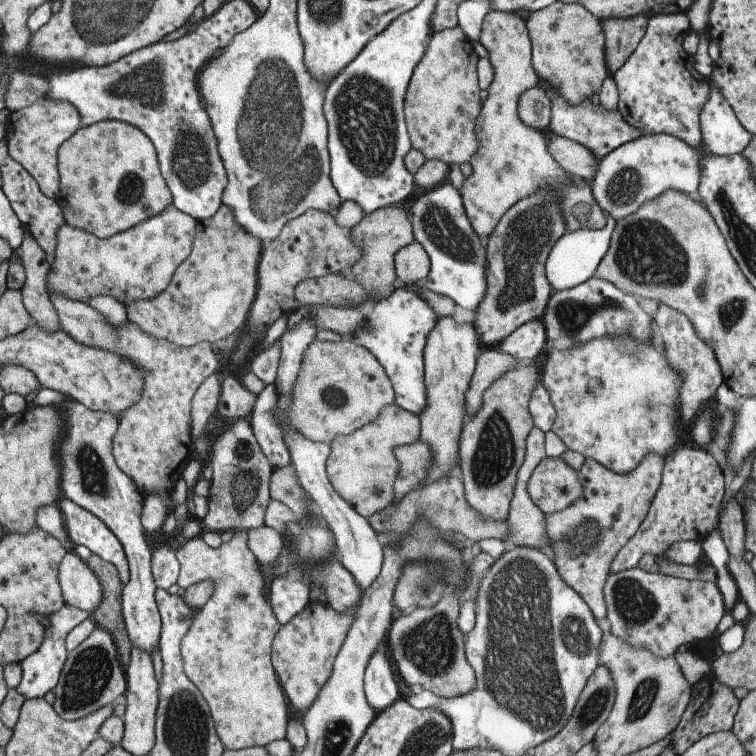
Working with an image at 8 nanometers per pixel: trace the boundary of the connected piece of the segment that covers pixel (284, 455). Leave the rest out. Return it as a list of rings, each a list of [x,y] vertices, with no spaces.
[[[275,384],[266,385],[257,395],[251,416],[248,418],[259,447],[269,460],[272,470],[291,464],[291,456],[283,437],[283,428],[275,419],[277,404]]]

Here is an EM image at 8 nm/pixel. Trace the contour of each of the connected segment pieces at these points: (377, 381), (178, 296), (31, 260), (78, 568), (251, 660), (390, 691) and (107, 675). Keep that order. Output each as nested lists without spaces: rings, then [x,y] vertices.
[[[348,336],[340,342],[312,341],[302,355],[300,376],[302,380],[295,384],[287,419],[303,437],[314,441],[331,443],[338,435],[349,435],[395,402],[385,368],[369,350]]]
[[[222,204],[214,216],[197,223],[197,231],[193,238],[190,256],[187,256],[186,260],[183,260],[182,264],[176,268],[168,288],[153,299],[137,301],[136,303],[129,305],[128,308],[126,308],[127,320],[130,323],[135,324],[136,327],[142,329],[148,336],[154,337],[155,339],[166,339],[183,347],[191,347],[198,343],[210,343],[211,345],[218,344],[218,342],[229,337],[234,331],[238,331],[240,328],[244,327],[248,320],[249,312],[251,311],[251,306],[257,293],[257,280],[259,279],[257,277],[257,266],[263,245],[264,244],[262,244],[257,236],[250,234],[245,228],[242,228],[241,224],[238,224],[231,208]]]
[[[30,231],[23,233],[22,244],[18,248],[20,262],[23,263],[25,281],[21,288],[23,305],[34,324],[47,333],[63,330],[56,309],[47,291],[45,280],[50,268],[46,253]]]
[[[68,551],[59,566],[58,580],[63,599],[69,605],[92,614],[102,600],[98,577],[75,551]]]
[[[239,530],[228,542],[212,549],[201,534],[175,546],[179,562],[177,583],[186,589],[184,600],[190,608],[201,608],[193,616],[192,626],[181,642],[186,676],[200,690],[208,703],[217,735],[226,749],[264,747],[272,740],[286,739],[289,703],[279,683],[272,661],[272,643],[281,624],[267,601],[268,582],[257,558],[247,545],[248,533]]]
[[[384,638],[370,657],[363,678],[367,701],[373,706],[376,714],[394,704],[400,696],[388,655],[390,656],[390,652]]]
[[[96,626],[76,648],[67,651],[67,659],[53,690],[55,701],[52,705],[61,719],[73,721],[112,704],[126,689],[125,666],[120,661],[113,636]]]

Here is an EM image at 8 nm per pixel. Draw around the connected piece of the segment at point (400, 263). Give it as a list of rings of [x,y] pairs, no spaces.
[[[416,240],[394,255],[394,264],[402,286],[416,286],[424,282],[431,269],[429,254]]]

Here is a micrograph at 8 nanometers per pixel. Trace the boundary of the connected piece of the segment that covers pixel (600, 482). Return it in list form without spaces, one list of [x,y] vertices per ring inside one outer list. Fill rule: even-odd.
[[[650,453],[629,473],[617,473],[595,460],[586,459],[576,471],[583,488],[581,495],[565,509],[544,515],[547,538],[551,543],[548,552],[557,571],[584,599],[601,624],[607,613],[603,588],[611,562],[646,518],[661,483],[663,459],[661,454]]]

